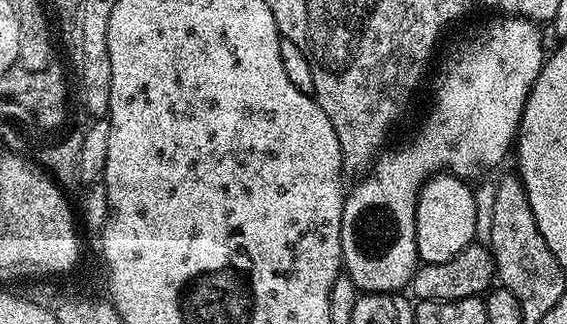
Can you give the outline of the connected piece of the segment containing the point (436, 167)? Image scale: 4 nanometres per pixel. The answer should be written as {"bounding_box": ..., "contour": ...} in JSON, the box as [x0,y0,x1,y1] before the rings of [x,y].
{"bounding_box":[340,16,546,294],"contour":[[[504,16],[499,19],[493,26],[488,26],[481,32],[477,38],[472,38],[460,51],[457,52],[456,58],[452,58],[448,62],[448,67],[444,70],[444,75],[440,78],[440,87],[436,90],[436,107],[432,110],[432,115],[428,118],[428,123],[417,132],[412,138],[409,146],[400,146],[397,150],[391,148],[385,149],[383,153],[377,157],[374,165],[359,179],[360,182],[356,187],[349,189],[344,196],[344,207],[342,208],[342,232],[340,239],[342,240],[342,259],[343,269],[354,280],[357,291],[367,292],[369,294],[391,294],[400,292],[411,283],[417,266],[421,265],[420,257],[416,251],[416,201],[420,195],[420,190],[424,187],[424,183],[434,174],[447,172],[455,174],[456,177],[465,180],[476,180],[481,176],[487,175],[487,170],[492,170],[504,157],[509,157],[510,151],[513,149],[516,133],[520,130],[520,121],[522,120],[522,112],[526,108],[526,100],[530,96],[532,86],[538,80],[540,69],[543,68],[546,61],[546,49],[540,43],[541,27],[537,23],[531,22],[525,18],[513,18]]]}

